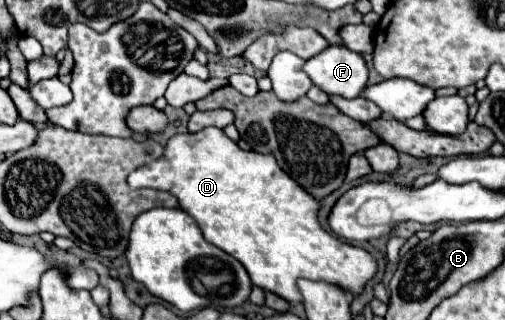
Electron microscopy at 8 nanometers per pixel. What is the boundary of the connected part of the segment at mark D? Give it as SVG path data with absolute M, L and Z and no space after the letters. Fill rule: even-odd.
M218 128L172 136L164 148L164 156L134 170L128 176L128 184L132 188L154 188L176 194L180 208L198 222L210 244L242 262L254 286L290 304L302 302L296 288L298 278L322 280L360 296L368 280L378 272L378 262L370 252L338 240L320 226L320 200L284 174L276 158L240 150Z

